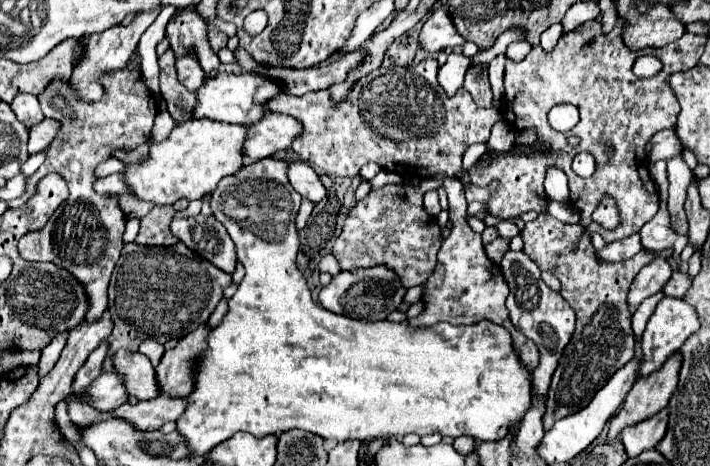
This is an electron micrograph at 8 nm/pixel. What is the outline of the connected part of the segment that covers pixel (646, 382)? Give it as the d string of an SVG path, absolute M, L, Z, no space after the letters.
M675 352L673 356L667 358L667 362L661 366L661 370L657 370L649 376L637 378L635 386L631 388L631 392L625 398L625 404L611 420L607 440L615 440L625 426L651 418L653 414L657 414L661 408L665 408L669 404L669 400L675 392L675 386L679 382L681 362L683 362L681 352Z

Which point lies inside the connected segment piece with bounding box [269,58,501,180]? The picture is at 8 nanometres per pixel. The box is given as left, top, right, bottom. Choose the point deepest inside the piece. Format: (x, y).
(339, 138)

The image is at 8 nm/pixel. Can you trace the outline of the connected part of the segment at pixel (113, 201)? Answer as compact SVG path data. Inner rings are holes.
M125 68L115 72L113 76L103 80L105 96L99 102L85 104L71 94L69 82L55 82L51 88L47 88L41 96L41 110L47 118L55 118L61 122L61 132L51 142L47 160L43 166L29 176L27 190L21 198L7 202L11 208L23 206L31 196L37 192L37 184L47 174L61 174L63 180L69 186L69 198L59 206L59 210L49 218L45 228L37 232L29 232L19 240L19 254L25 260L31 262L53 262L59 268L65 268L85 290L87 294L87 314L83 322L97 322L103 316L103 310L107 310L107 284L113 272L113 266L117 264L121 250L123 250L123 232L125 232L125 212L119 206L117 194L99 194L93 190L93 184L97 180L95 168L109 158L113 158L113 152L123 150L131 152L139 144L147 142L151 136L153 120L158 113L156 100L143 84L141 72L133 68ZM51 92L61 92L61 96L69 102L69 110L75 114L73 118L65 116L63 112L55 110L51 106Z

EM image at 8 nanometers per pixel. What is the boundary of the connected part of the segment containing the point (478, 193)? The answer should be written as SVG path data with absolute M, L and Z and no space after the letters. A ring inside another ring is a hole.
M469 184L465 188L465 196L467 196L467 202L475 202L475 200L487 200L489 198L489 190L487 188L479 188L475 184Z

